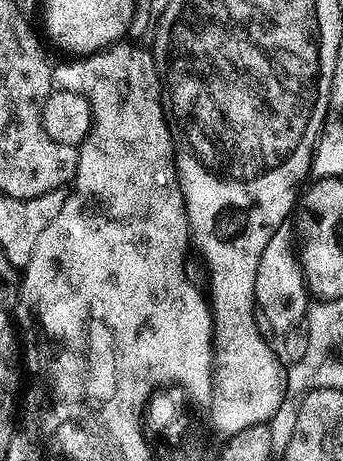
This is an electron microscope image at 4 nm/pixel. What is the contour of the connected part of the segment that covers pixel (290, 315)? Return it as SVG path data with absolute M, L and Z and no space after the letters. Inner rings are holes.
M285 225L277 229L277 233L269 237L269 245L265 245L265 249L261 252L261 261L257 261L255 305L266 312L267 320L270 320L275 333L284 333L306 320L309 292L307 283L303 279L303 271L299 268L290 226Z

